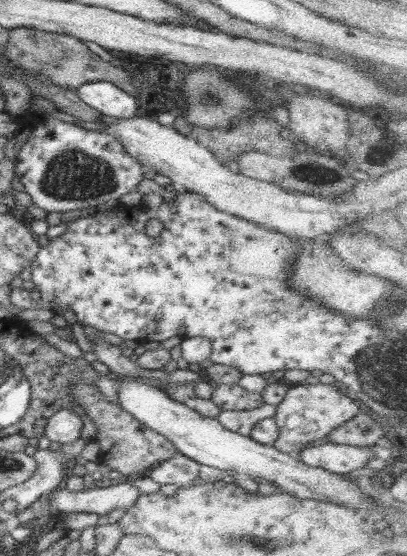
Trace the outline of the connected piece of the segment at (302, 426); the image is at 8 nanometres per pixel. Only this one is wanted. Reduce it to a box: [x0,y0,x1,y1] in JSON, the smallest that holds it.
[273,383,360,456]

